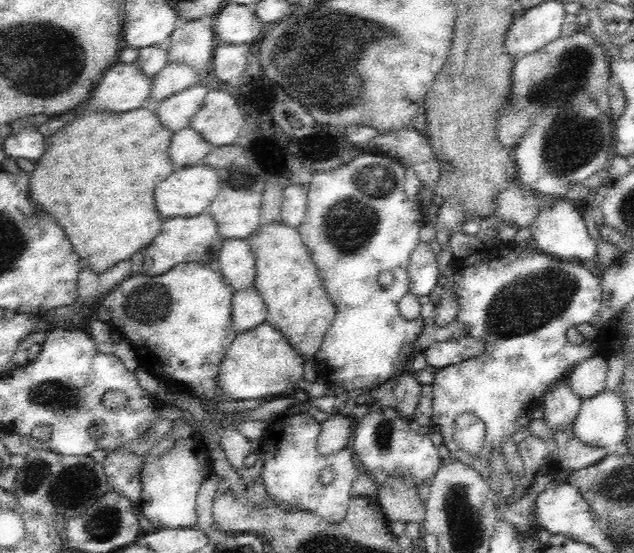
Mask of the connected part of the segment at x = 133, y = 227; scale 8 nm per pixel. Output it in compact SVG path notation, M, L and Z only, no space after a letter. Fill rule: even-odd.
M140 107L118 114L84 110L70 126L46 138L46 150L29 175L31 201L64 228L80 256L81 267L89 266L98 274L110 270L117 262L145 249L160 234L163 220L154 208L154 188L172 174L173 164L168 158L172 135L160 124L155 111Z

